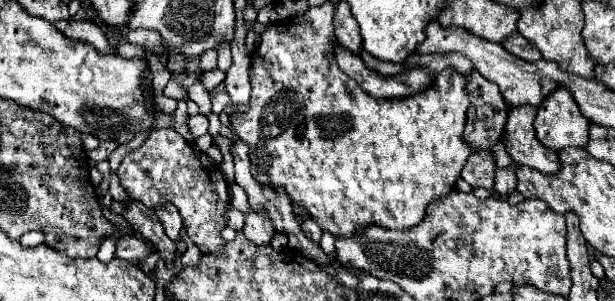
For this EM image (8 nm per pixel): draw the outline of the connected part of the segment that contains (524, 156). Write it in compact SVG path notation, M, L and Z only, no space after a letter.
M516 106L508 112L508 120L506 120L506 146L510 148L510 156L514 158L514 162L518 166L528 166L528 168L534 168L542 174L556 174L560 170L560 160L558 160L558 154L554 150L548 150L546 146L540 144L540 140L536 138L536 132L534 132L534 118L536 118L536 112L538 108L534 106Z

